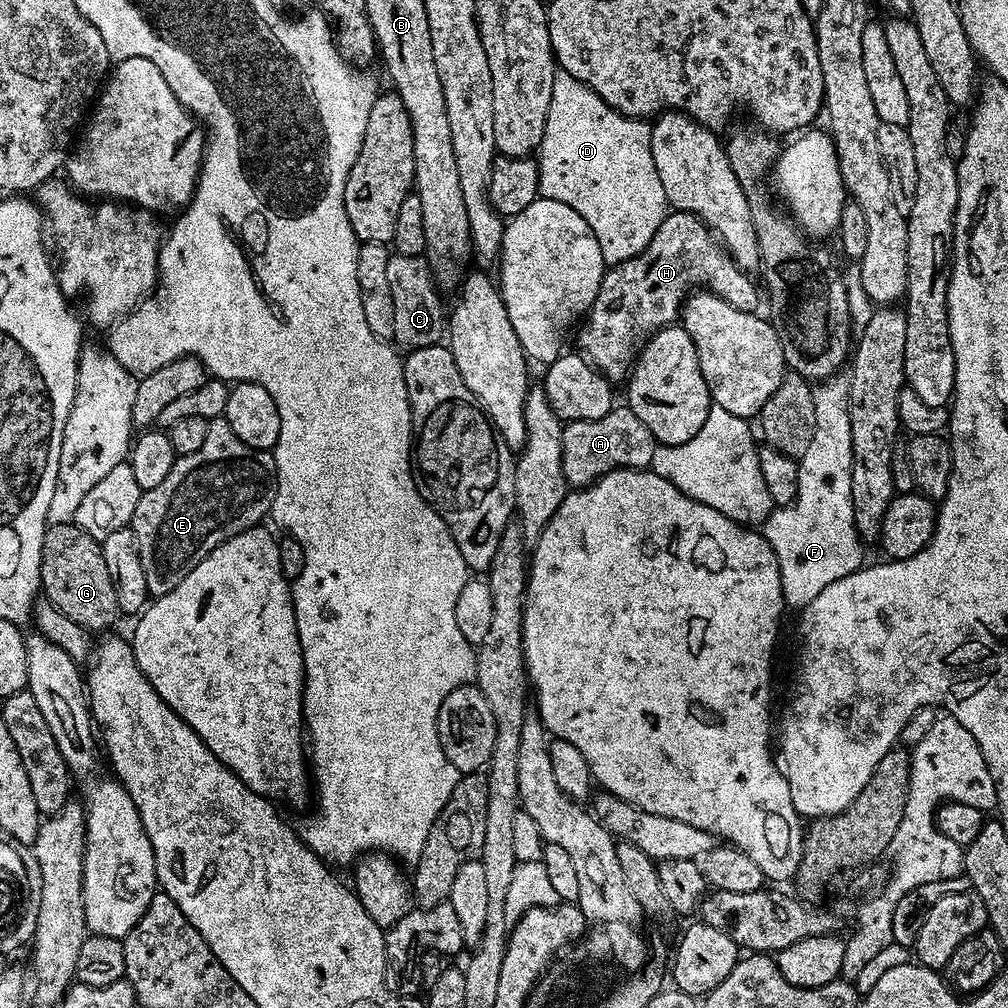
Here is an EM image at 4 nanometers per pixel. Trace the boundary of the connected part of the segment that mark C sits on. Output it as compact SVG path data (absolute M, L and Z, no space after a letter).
M389 255L386 275L390 282L390 298L394 298L394 334L392 340L401 349L425 348L441 343L446 336L446 308L440 301L436 277L424 256Z

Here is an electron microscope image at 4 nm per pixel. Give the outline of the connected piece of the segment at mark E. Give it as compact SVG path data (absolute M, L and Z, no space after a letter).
M209 426L206 430L206 439L199 450L194 450L194 454L186 454L185 456L177 456L174 466L170 470L170 474L166 474L164 481L158 486L141 491L138 506L134 506L134 514L132 515L131 530L134 538L138 542L138 554L142 558L142 570L146 570L146 590L149 597L165 596L170 594L170 590L174 590L174 586L178 586L178 582L182 582L182 578L186 578L186 574L190 574L190 570L194 570L194 566L198 566L198 562L202 562L202 558L206 558L206 554L210 554L210 550L214 550L224 540L229 540L234 534L244 532L248 528L255 528L261 523L260 520L269 515L272 511L272 499L276 493L276 463L272 457L271 451L263 452L257 448L246 446L246 442L242 442L233 432L228 431L227 427L220 426L220 429Z

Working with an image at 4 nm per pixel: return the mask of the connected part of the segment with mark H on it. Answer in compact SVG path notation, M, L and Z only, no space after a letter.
M669 211L654 238L637 256L605 271L592 308L583 321L579 351L603 376L613 382L623 381L646 341L660 329L677 323L684 301L693 290L712 292L730 302L734 310L759 313L762 292L752 278L740 269L712 229L697 216Z

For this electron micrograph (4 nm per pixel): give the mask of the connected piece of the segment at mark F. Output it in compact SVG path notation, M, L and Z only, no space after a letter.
M837 374L813 387L814 394L814 439L806 449L806 454L799 457L798 494L794 506L777 507L762 525L762 535L774 550L778 558L778 568L782 578L784 602L789 609L802 610L830 582L838 582L838 578L846 578L846 574L854 574L865 567L865 541L860 539L854 520L854 502L850 494L850 478L852 477L852 439L850 438L850 414L848 413L848 376Z

